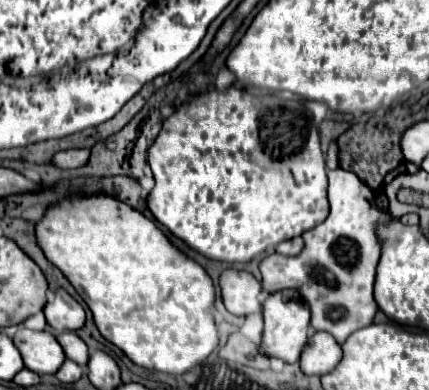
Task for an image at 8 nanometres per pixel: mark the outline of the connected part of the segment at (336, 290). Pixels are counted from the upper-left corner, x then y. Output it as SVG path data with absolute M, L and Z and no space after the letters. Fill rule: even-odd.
M342 168L328 170L328 202L330 202L328 218L320 226L302 234L302 240L304 240L302 252L296 256L282 256L274 252L260 262L260 272L262 272L264 292L276 294L286 288L298 290L298 294L310 308L310 326L314 330L324 330L332 334L334 340L342 344L358 328L370 326L378 310L374 302L374 278L376 278L376 264L380 258L380 242L374 228L380 220L384 222L386 216L376 206L374 190L368 188L354 172L348 172Z

